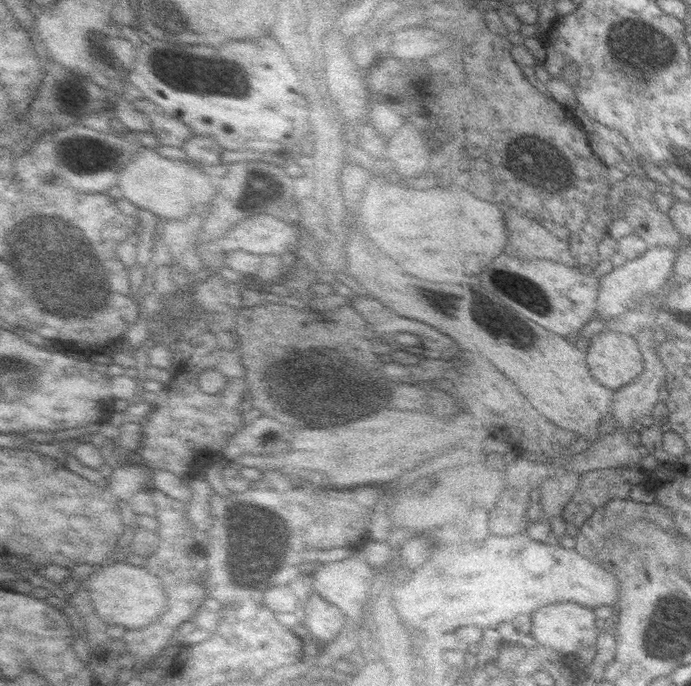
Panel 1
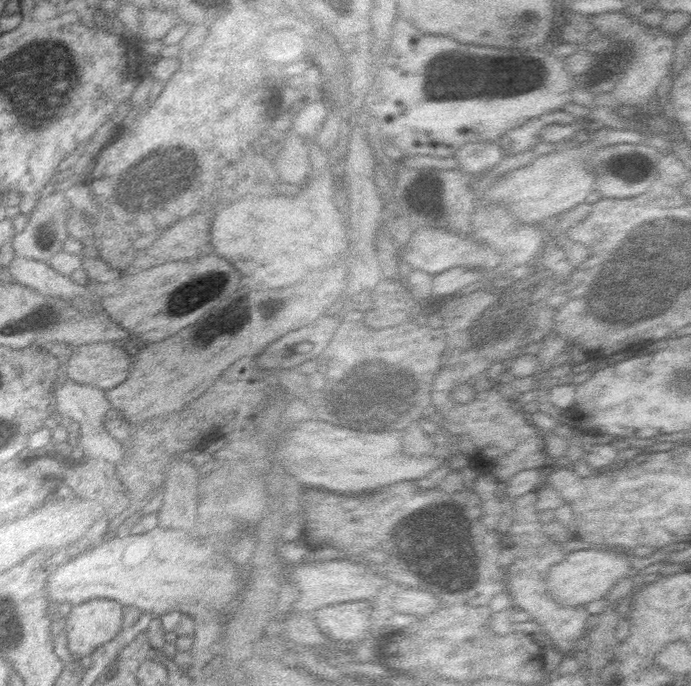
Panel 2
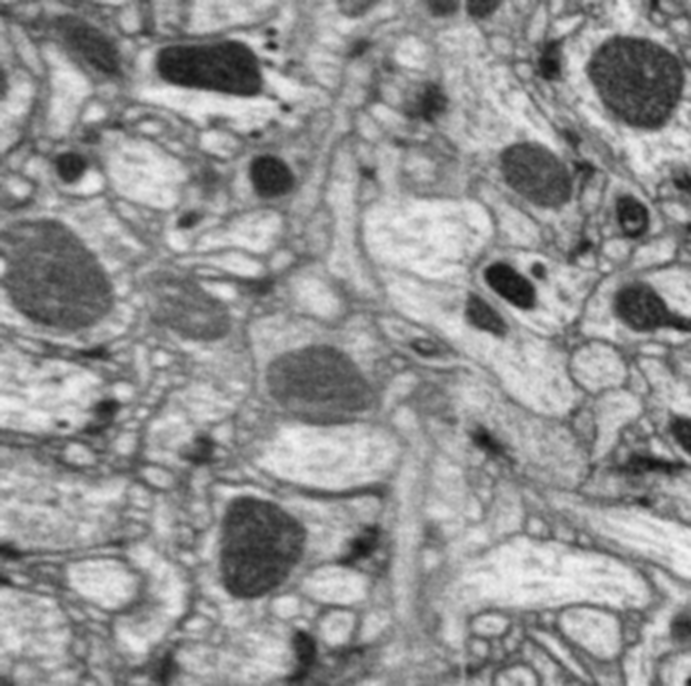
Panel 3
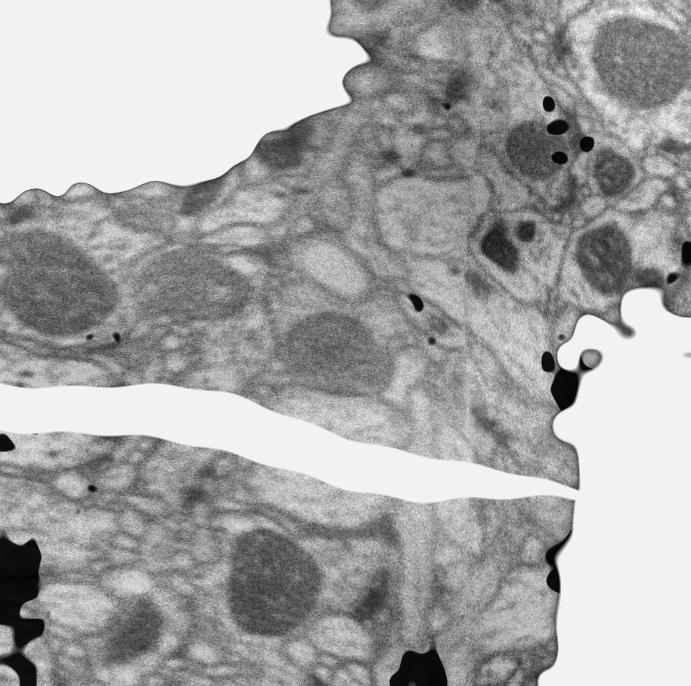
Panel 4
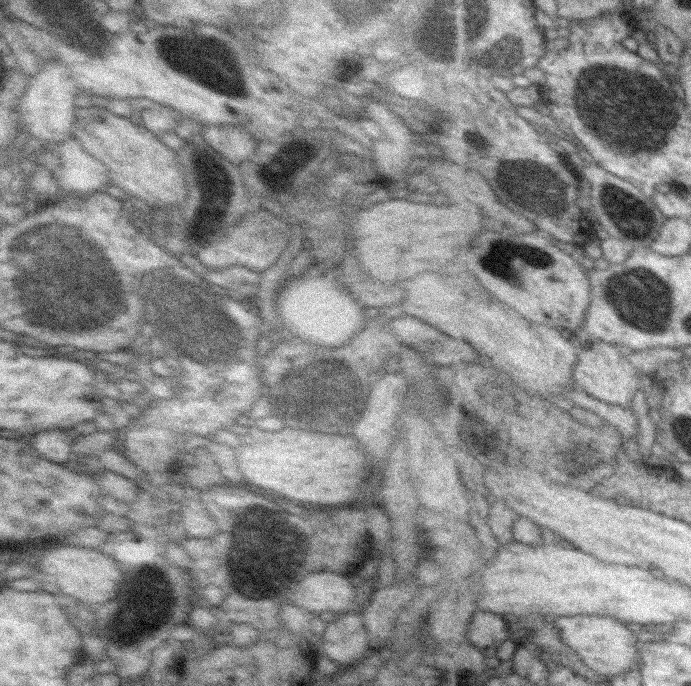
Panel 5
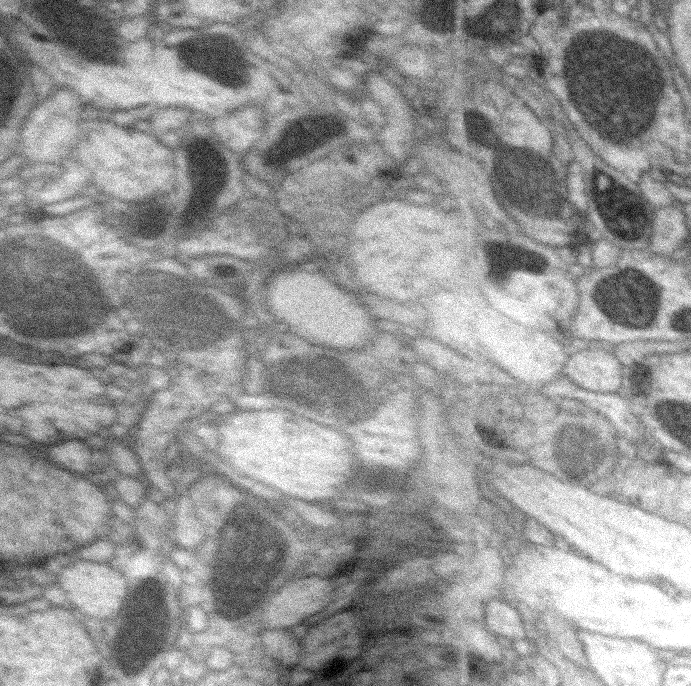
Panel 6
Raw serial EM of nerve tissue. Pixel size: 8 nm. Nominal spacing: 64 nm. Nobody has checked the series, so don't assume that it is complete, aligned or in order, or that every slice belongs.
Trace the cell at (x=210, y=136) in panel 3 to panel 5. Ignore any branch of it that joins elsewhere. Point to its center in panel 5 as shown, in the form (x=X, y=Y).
(x=233, y=145)

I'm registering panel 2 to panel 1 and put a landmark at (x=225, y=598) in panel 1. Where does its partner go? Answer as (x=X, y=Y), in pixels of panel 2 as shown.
(x=486, y=593)

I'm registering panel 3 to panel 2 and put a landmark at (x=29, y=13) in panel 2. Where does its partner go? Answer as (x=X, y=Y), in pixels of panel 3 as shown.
(x=647, y=8)

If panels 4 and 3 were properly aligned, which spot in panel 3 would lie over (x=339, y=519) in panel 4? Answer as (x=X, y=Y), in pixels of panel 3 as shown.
(x=329, y=486)

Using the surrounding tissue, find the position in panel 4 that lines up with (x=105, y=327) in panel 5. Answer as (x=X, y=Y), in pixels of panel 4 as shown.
(x=105, y=324)

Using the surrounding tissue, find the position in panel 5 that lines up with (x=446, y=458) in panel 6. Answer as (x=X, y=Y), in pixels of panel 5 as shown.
(x=427, y=447)

